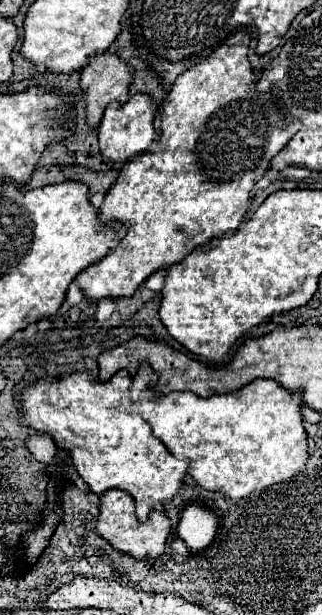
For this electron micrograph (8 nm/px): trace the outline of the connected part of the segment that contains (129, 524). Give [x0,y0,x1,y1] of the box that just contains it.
[96,489,170,563]

